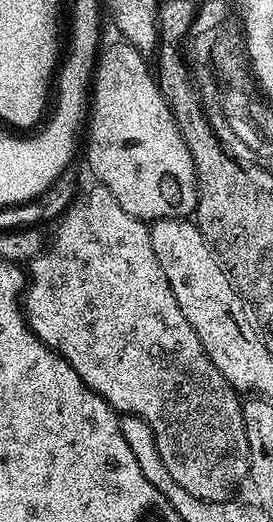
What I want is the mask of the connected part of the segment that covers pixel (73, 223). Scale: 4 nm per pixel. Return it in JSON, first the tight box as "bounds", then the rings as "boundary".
{"bounds":[22,182,249,504],"boundary":[[[96,182],[93,185],[88,196],[81,195],[73,200],[68,211],[59,217],[58,223],[55,225],[55,227],[57,226],[56,233],[50,236],[50,243],[27,265],[26,287],[22,293],[22,311],[24,319],[28,321],[28,329],[46,347],[61,356],[76,371],[78,378],[82,378],[82,382],[86,382],[86,386],[103,398],[117,414],[137,416],[148,423],[154,434],[154,442],[158,446],[162,464],[166,466],[170,478],[174,478],[174,482],[178,482],[178,486],[182,486],[182,490],[186,490],[186,494],[199,500],[209,500],[215,504],[231,501],[233,499],[232,491],[243,480],[245,483],[249,479],[248,443],[246,442],[241,397],[210,362],[198,334],[194,334],[190,322],[186,322],[186,314],[182,314],[172,293],[170,282],[166,282],[166,274],[162,274],[162,266],[158,266],[158,258],[154,254],[154,246],[150,242],[149,225],[143,220],[134,218],[134,214],[126,214],[126,210],[122,210],[122,206],[118,206],[118,198],[114,198],[110,194],[110,190],[106,190],[104,184]]]}

